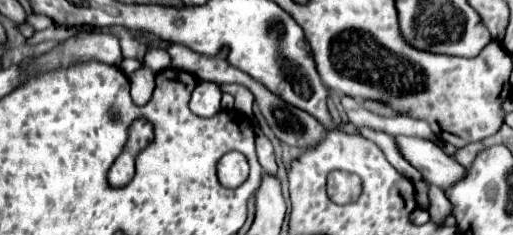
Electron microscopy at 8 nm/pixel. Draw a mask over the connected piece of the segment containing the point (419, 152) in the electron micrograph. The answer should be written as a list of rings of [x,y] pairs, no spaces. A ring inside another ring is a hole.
[[[397,137],[397,143],[399,143],[403,157],[415,169],[421,171],[423,179],[429,185],[439,187],[443,193],[467,175],[467,169],[459,165],[453,157],[445,155],[435,141],[427,141],[419,137],[417,139],[415,137]]]

